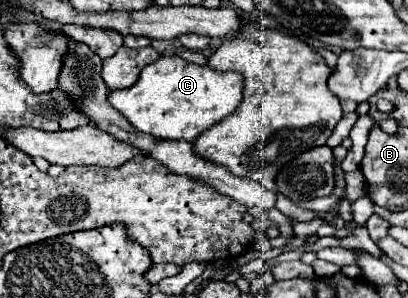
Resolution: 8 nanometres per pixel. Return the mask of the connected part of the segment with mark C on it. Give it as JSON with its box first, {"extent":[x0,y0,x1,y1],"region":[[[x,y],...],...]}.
{"extent":[110,56,244,142],"region":[[[160,56],[148,64],[140,80],[126,88],[110,92],[110,104],[140,132],[162,140],[188,140],[194,142],[204,130],[220,122],[242,100],[244,78],[238,72],[218,72],[208,64],[192,64],[180,56]]]}

